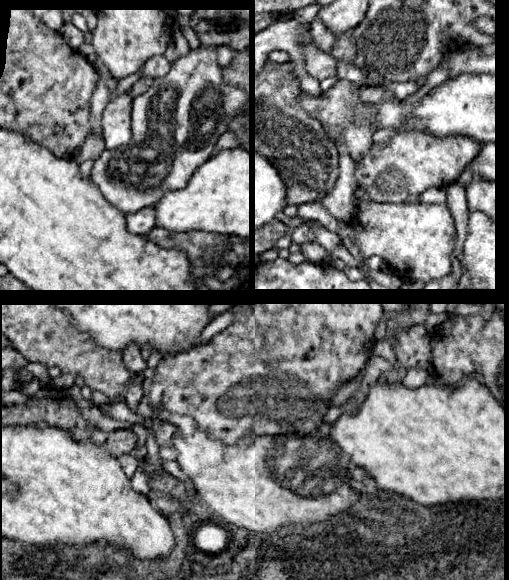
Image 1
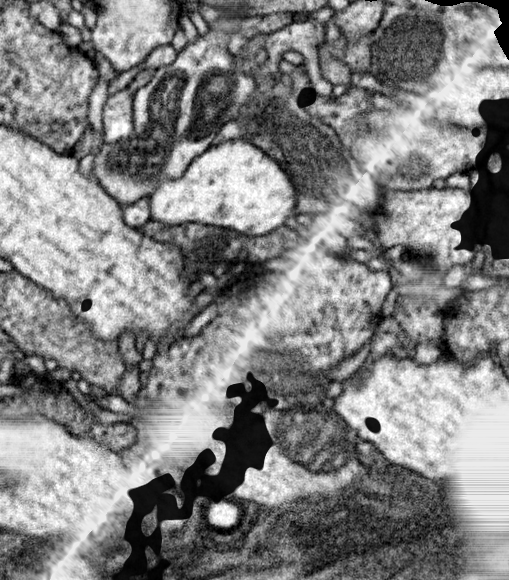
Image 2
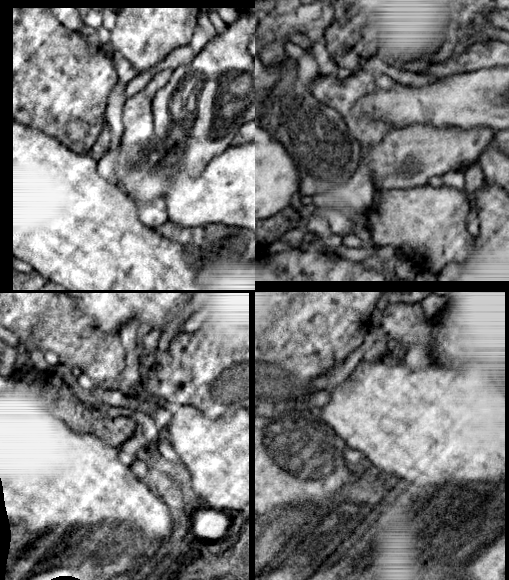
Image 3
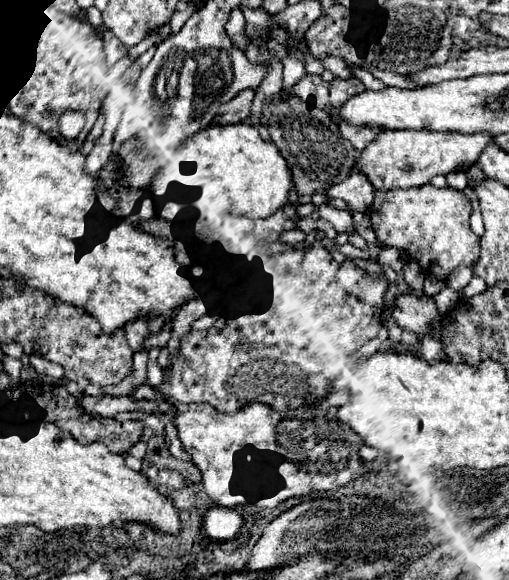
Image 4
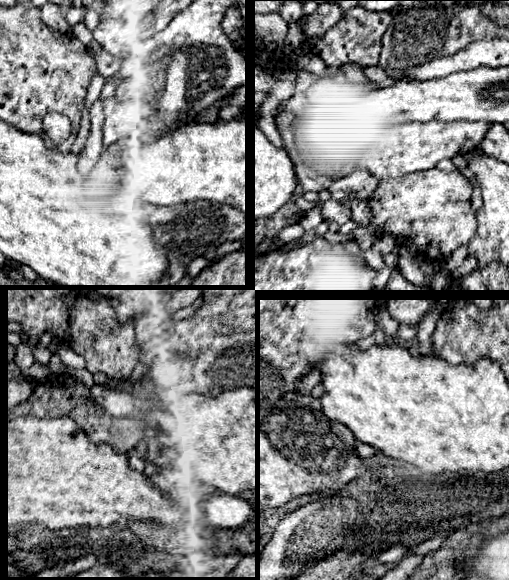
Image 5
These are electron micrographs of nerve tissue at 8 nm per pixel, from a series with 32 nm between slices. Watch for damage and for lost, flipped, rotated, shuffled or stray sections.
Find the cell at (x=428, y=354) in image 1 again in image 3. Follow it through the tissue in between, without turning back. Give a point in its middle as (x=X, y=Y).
(x=407, y=323)

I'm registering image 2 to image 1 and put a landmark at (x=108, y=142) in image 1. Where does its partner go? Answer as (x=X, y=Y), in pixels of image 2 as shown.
(x=108, y=136)

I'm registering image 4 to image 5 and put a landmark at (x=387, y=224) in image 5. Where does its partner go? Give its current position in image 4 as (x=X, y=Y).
(x=387, y=239)

